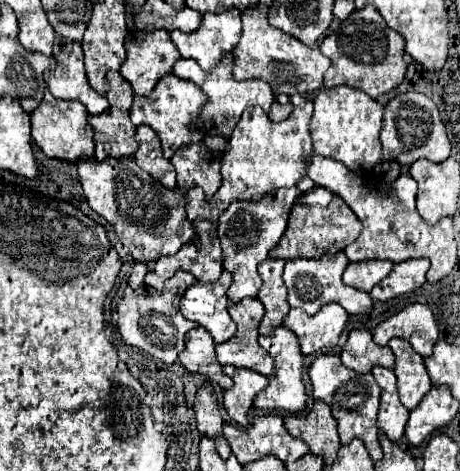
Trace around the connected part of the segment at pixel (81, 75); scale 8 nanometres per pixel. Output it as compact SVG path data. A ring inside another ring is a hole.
M58 37L54 43L54 57L58 61L54 71L46 71L48 91L64 101L80 101L90 115L100 115L108 109L108 99L96 93L86 77L84 53L78 41Z

